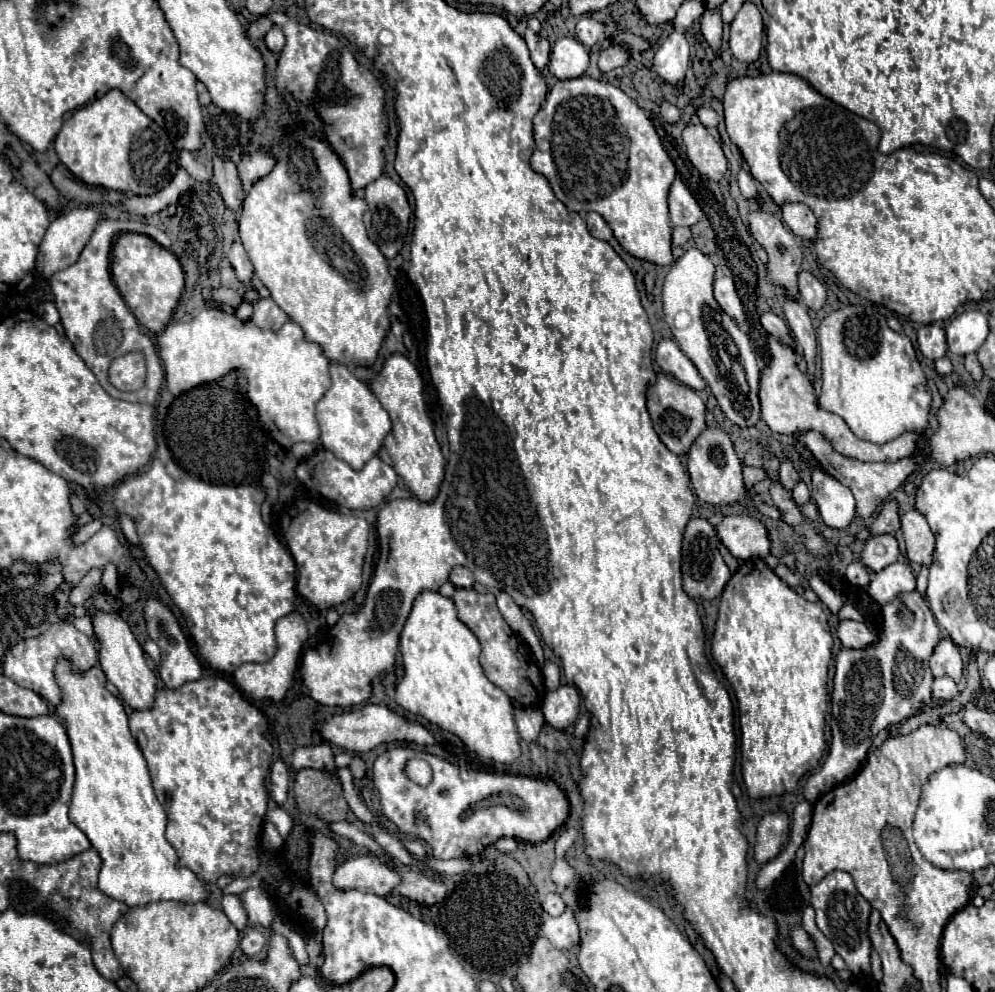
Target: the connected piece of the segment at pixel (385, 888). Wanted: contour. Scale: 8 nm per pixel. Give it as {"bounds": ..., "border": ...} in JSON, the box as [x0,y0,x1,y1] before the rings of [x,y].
{"bounds":[333,856,401,896],"border":[[[359,856],[349,858],[343,864],[335,866],[333,886],[339,890],[359,890],[377,896],[389,894],[401,882],[399,874],[385,864],[381,864],[375,856]]]}

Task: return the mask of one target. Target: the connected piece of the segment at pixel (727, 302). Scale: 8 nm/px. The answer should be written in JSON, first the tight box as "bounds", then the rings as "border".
{"bounds":[713,278,745,328],"border":[[[715,278],[713,288],[715,288],[715,298],[717,298],[719,306],[737,322],[739,328],[743,328],[745,326],[745,312],[743,312],[743,304],[737,296],[733,278]]]}

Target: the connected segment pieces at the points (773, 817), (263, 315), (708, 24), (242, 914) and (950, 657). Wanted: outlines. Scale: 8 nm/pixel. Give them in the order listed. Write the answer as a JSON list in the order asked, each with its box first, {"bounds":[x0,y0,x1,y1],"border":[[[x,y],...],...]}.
[{"bounds":[755,814,789,862],"border":[[[765,814],[757,828],[757,844],[755,844],[755,860],[769,862],[779,852],[781,846],[789,838],[789,816],[787,814]]]},{"bounds":[253,298,289,330],"border":[[[263,298],[255,304],[253,322],[257,322],[257,326],[265,330],[279,330],[287,320],[289,316],[273,302],[273,298]]]},{"bounds":[701,10,723,52],"border":[[[705,10],[701,16],[701,32],[707,44],[719,52],[721,48],[721,38],[723,38],[723,22],[719,10]]]},{"bounds":[223,896,249,932],"border":[[[225,896],[223,898],[223,912],[227,914],[227,918],[233,922],[233,926],[239,932],[243,932],[247,928],[247,924],[249,924],[247,912],[245,912],[245,908],[237,896]]]},{"bounds":[931,636,963,682],"border":[[[941,636],[933,654],[931,654],[931,672],[935,678],[939,676],[951,676],[955,682],[961,680],[961,672],[963,672],[963,662],[961,662],[961,654],[959,648],[955,646],[955,642],[951,638]]]}]

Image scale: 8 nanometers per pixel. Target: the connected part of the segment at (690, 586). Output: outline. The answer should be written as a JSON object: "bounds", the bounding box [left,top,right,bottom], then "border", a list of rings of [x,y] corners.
{"bounds":[683,518,731,600],"border":[[[691,518],[683,538],[683,588],[691,598],[713,600],[721,596],[731,572],[719,554],[719,538],[705,518]]]}

